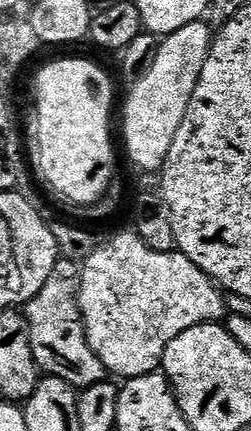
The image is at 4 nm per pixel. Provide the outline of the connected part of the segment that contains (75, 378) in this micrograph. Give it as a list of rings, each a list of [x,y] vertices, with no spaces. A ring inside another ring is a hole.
[[[58,259],[51,278],[43,282],[43,290],[24,305],[23,317],[28,328],[31,354],[44,375],[63,378],[75,389],[90,388],[106,383],[107,373],[103,362],[87,342],[85,324],[81,321],[81,307],[77,299],[81,289],[81,269],[75,261]]]

